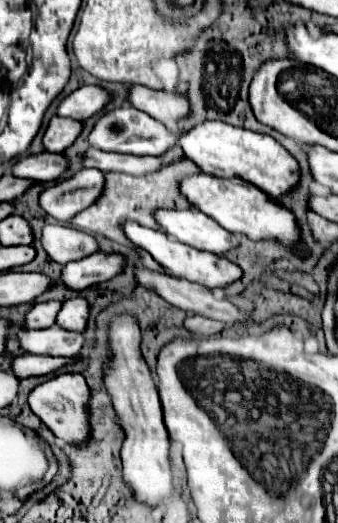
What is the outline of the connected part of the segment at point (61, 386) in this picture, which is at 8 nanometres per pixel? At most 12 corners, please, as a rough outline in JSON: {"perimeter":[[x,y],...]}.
{"perimeter":[[61,373],[31,391],[31,411],[71,445],[89,431],[89,387]]}

